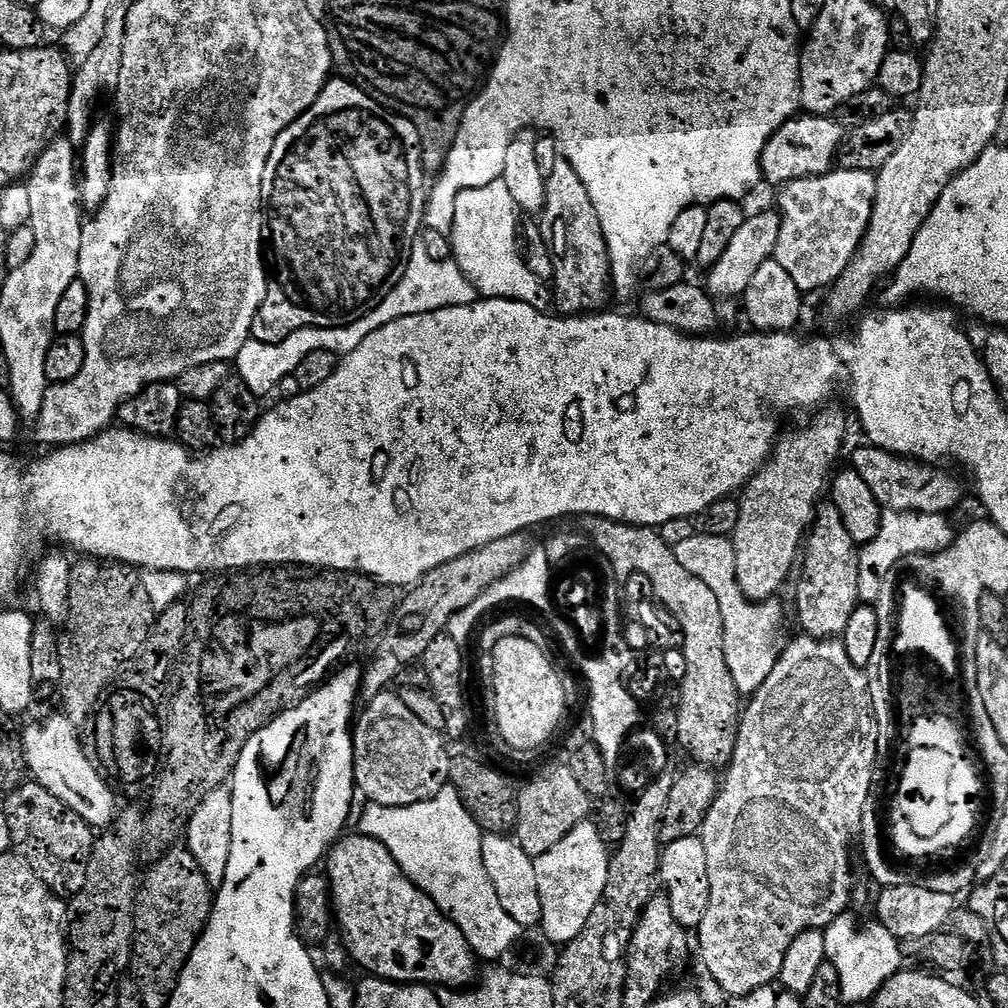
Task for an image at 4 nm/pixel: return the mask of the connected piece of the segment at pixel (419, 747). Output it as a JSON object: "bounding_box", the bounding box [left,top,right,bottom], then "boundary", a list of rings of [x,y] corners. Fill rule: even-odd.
{"bounding_box":[354,690,450,808],"boundary":[[[389,690],[367,701],[368,709],[359,713],[354,724],[354,743],[356,745],[356,787],[365,801],[381,804],[387,808],[401,808],[434,798],[449,783],[450,751],[444,745],[445,737],[430,730],[418,714],[413,714],[395,691]]]}

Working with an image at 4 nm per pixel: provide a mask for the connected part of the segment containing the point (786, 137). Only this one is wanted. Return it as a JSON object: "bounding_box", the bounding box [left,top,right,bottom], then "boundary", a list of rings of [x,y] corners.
{"bounding_box":[760,114,846,186],"boundary":[[[797,114],[791,116],[766,142],[760,155],[760,175],[775,186],[789,184],[791,180],[825,176],[837,167],[840,147],[846,139],[846,128],[831,115],[813,116]]]}

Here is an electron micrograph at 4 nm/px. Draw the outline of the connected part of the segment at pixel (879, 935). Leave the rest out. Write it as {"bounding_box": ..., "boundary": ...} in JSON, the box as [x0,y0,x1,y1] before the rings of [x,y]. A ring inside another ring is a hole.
{"bounding_box":[824,914,904,1005],"boundary":[[[845,914],[828,925],[824,932],[825,954],[833,961],[840,971],[842,982],[842,1001],[845,1005],[860,1004],[871,1001],[879,994],[880,988],[888,979],[901,971],[904,956],[900,953],[901,941],[896,939],[886,926],[879,922],[871,922],[865,928],[860,928],[852,914]]]}

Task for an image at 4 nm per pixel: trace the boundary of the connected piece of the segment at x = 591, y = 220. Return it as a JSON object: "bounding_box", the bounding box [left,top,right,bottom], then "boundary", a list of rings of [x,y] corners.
{"bounding_box":[538,158,613,316],"boundary":[[[561,158],[547,176],[545,206],[539,213],[538,223],[554,262],[550,287],[555,307],[566,316],[605,311],[609,307],[608,292],[610,296],[613,291],[610,254],[602,234],[602,222],[598,222],[598,213],[594,211],[594,202],[590,202],[590,194],[586,194],[578,170],[574,170],[568,160]]]}

